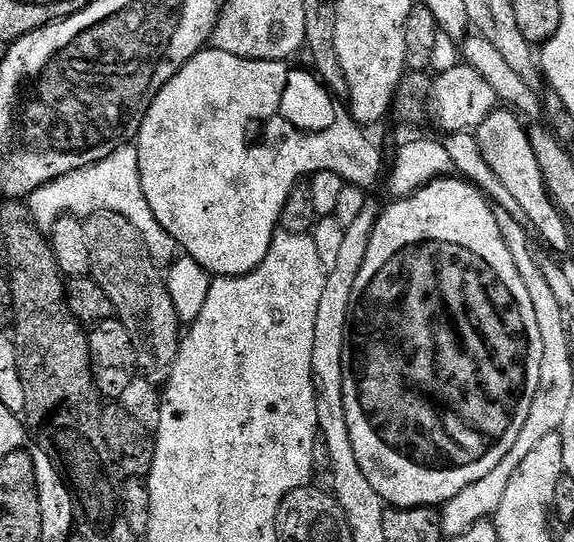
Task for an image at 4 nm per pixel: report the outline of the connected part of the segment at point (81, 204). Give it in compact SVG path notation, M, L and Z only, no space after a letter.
M135 145L117 149L117 153L105 157L105 161L97 161L85 169L77 169L57 181L45 184L29 196L29 206L35 224L44 229L54 227L56 221L68 213L75 217L86 217L96 211L112 211L124 215L132 226L143 234L153 261L158 263L160 268L170 267L180 254L179 244L173 241L173 237L169 237L169 233L165 233L165 229L161 229L161 221L153 217L149 201L145 201L139 176L139 148Z

